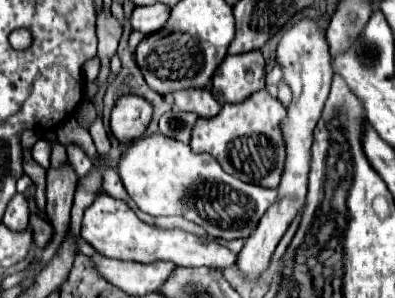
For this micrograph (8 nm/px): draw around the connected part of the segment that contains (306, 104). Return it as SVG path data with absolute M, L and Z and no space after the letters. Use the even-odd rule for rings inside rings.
M302 16L292 28L288 28L288 32L284 32L284 36L278 42L276 60L280 62L280 66L284 70L284 82L294 92L292 104L288 106L288 116L282 122L284 140L286 140L286 146L288 146L288 158L286 158L284 178L280 180L280 186L278 186L276 204L268 208L268 214L264 214L264 218L260 220L256 232L246 240L244 248L238 254L238 270L240 270L242 278L248 280L248 282L256 282L268 270L270 258L272 258L280 238L284 236L284 232L288 230L288 226L294 220L296 212L300 210L300 206L306 200L312 130L314 130L316 122L322 116L322 108L324 108L324 102L328 98L330 82L332 82L332 76L334 76L328 46L330 44L326 40L326 32L320 30L318 20L312 18L312 16Z

